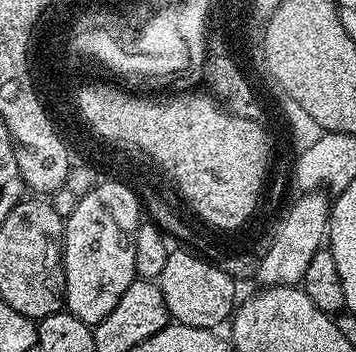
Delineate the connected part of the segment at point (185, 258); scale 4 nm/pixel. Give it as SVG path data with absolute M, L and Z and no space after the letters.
M170 251L168 262L164 262L164 270L158 275L156 283L162 289L167 310L177 323L218 330L234 315L236 281L210 260L198 256L190 252Z

